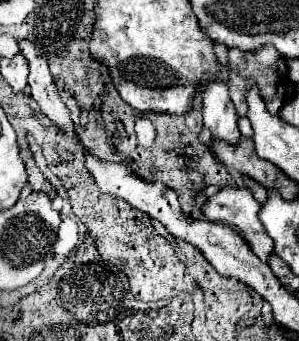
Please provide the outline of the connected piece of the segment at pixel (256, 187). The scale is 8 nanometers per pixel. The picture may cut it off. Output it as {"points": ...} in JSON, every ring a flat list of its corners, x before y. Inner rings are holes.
{"points":[[245,178,245,184,247,184,247,188,253,192,253,196,255,196,255,200,257,200,259,204,263,204,263,202,267,200,267,190,265,190,261,184,257,184,257,182,251,180,251,178]]}

